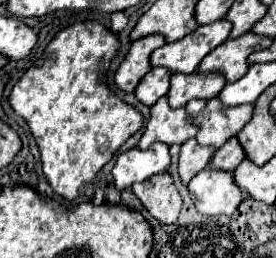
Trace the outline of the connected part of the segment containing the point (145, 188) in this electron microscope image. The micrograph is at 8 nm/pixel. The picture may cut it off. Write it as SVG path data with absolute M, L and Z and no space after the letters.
M168 172L154 174L146 182L134 184L132 190L160 224L170 224L178 218L182 208L182 198Z

